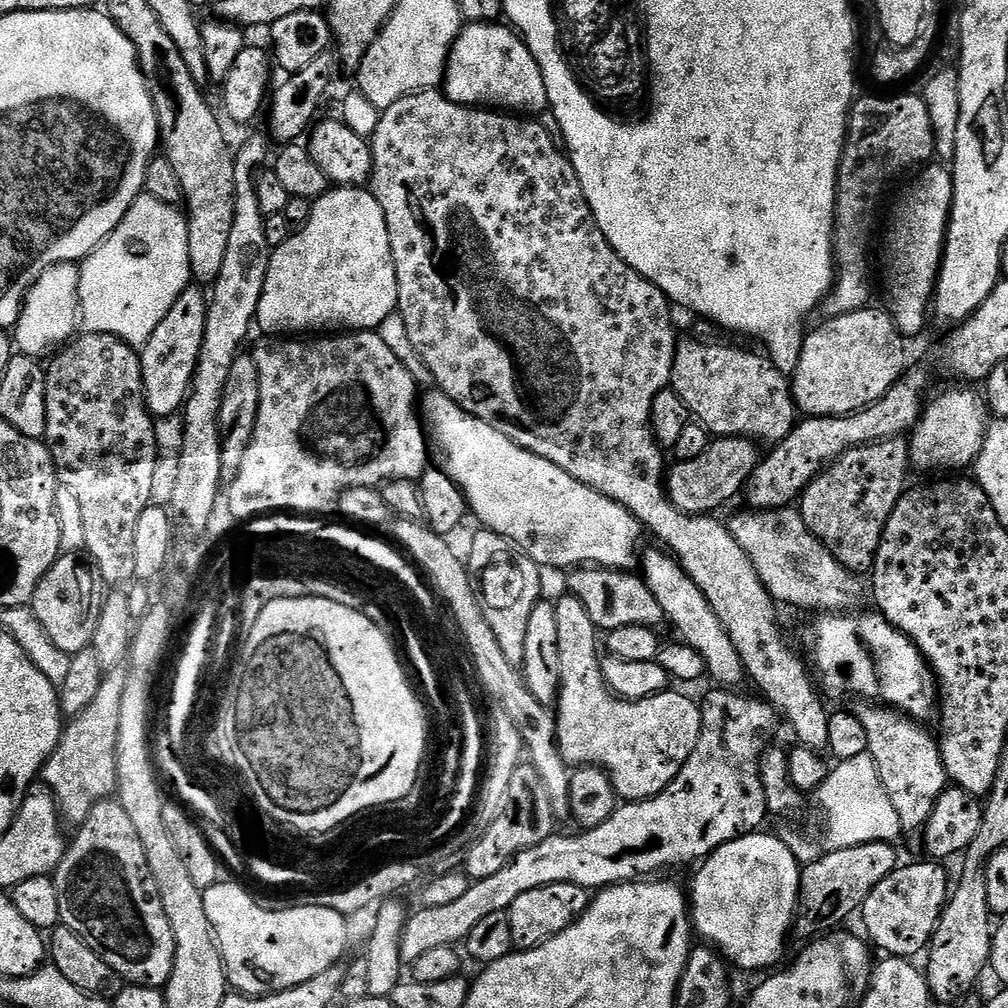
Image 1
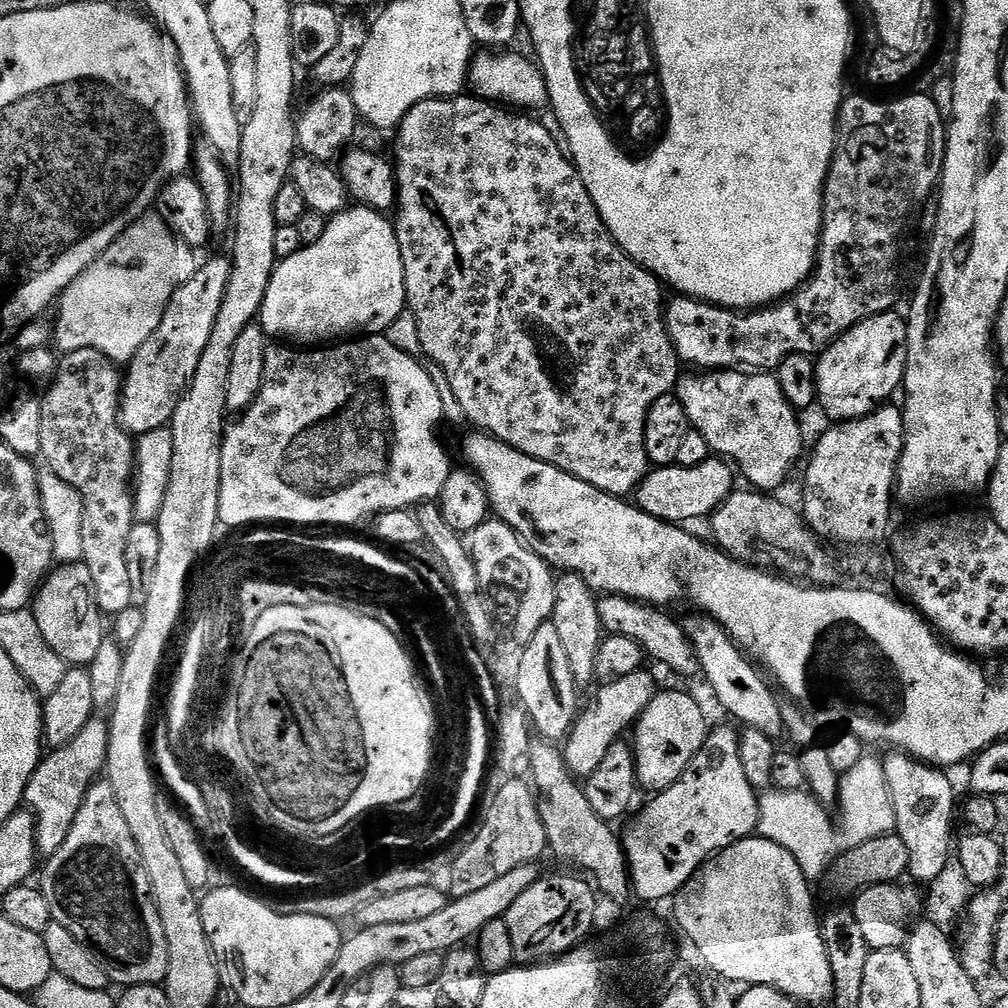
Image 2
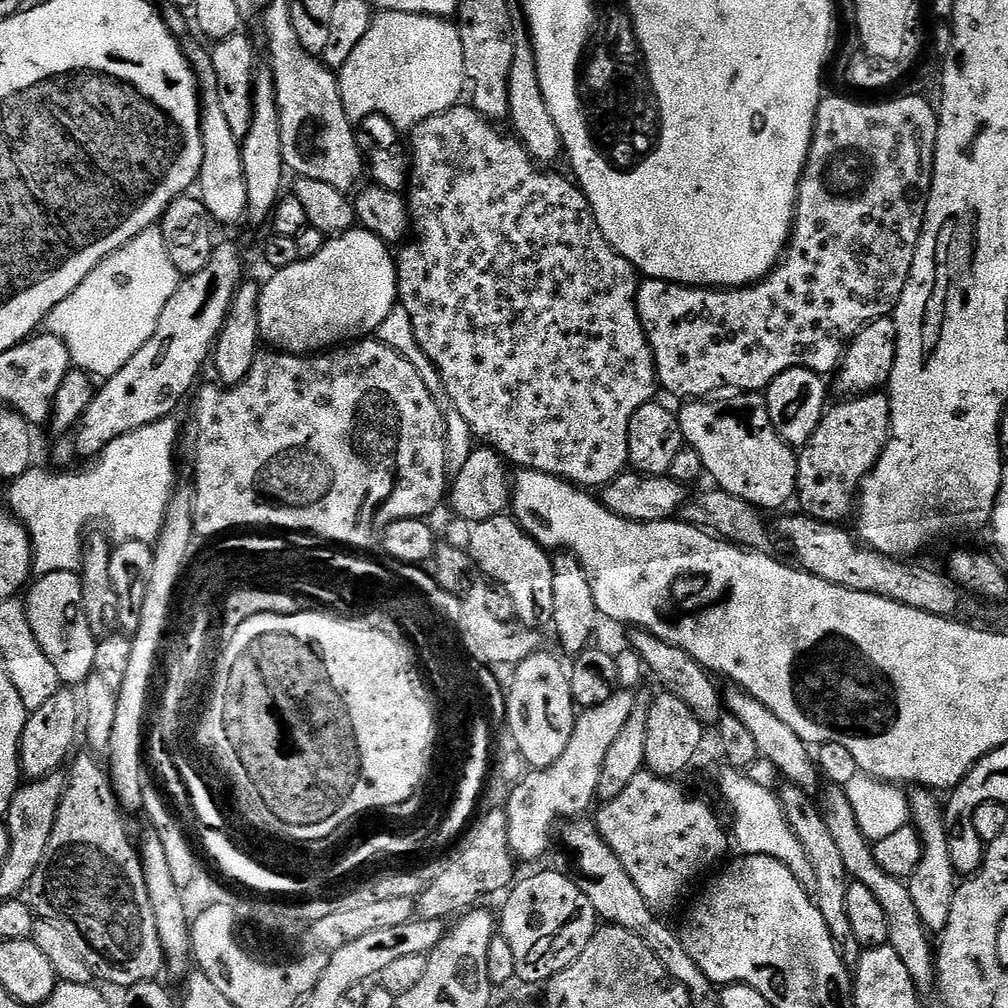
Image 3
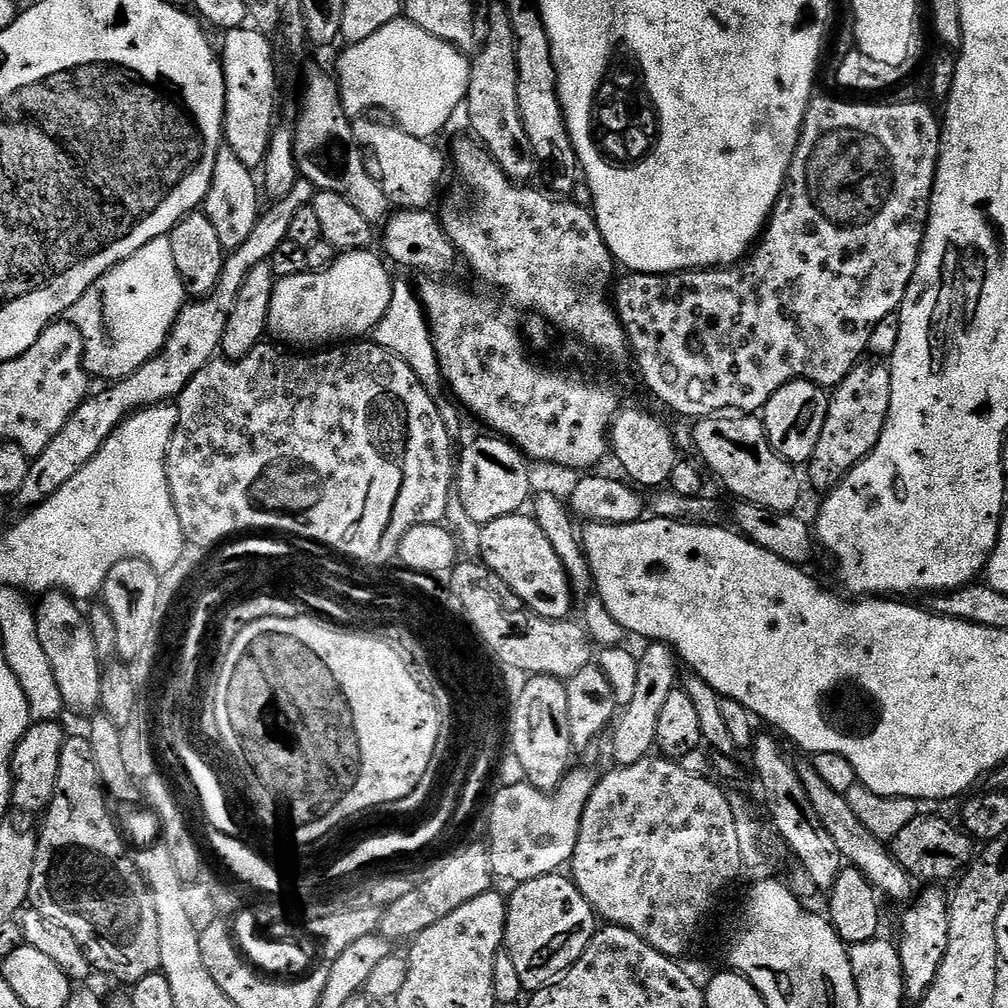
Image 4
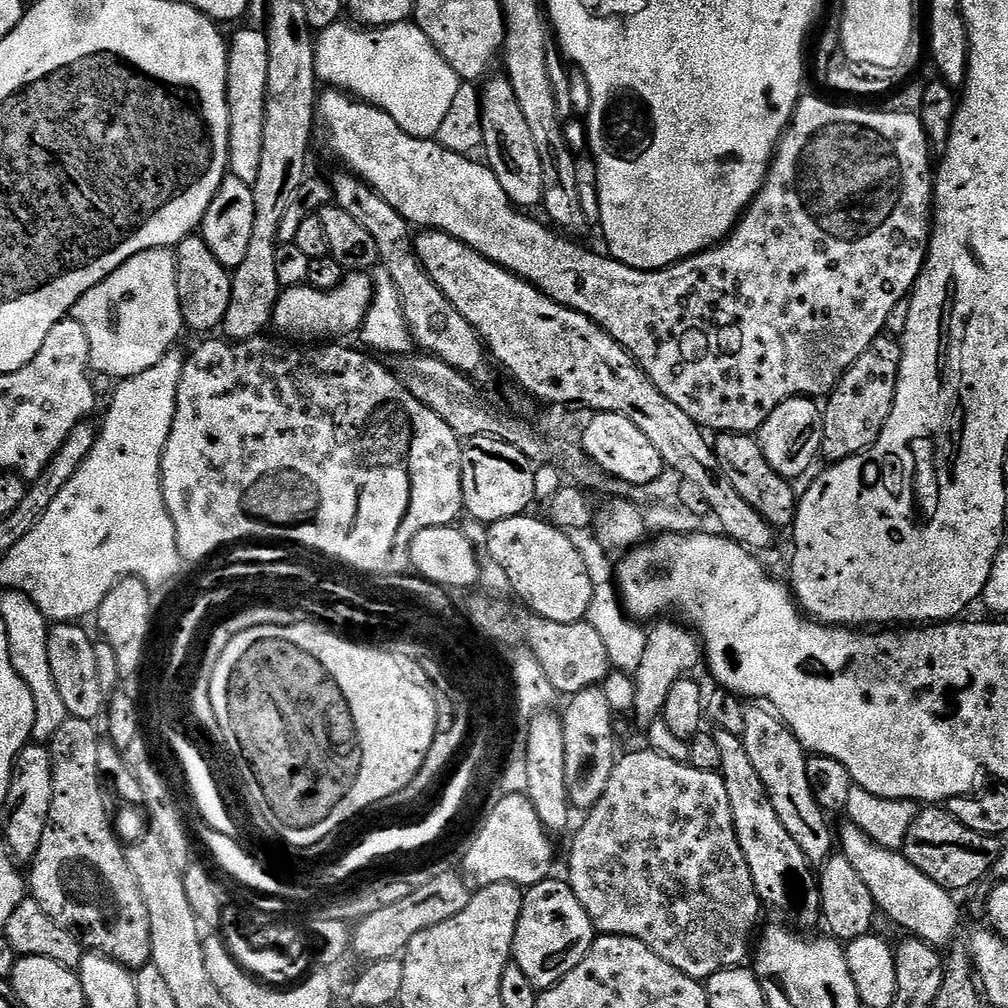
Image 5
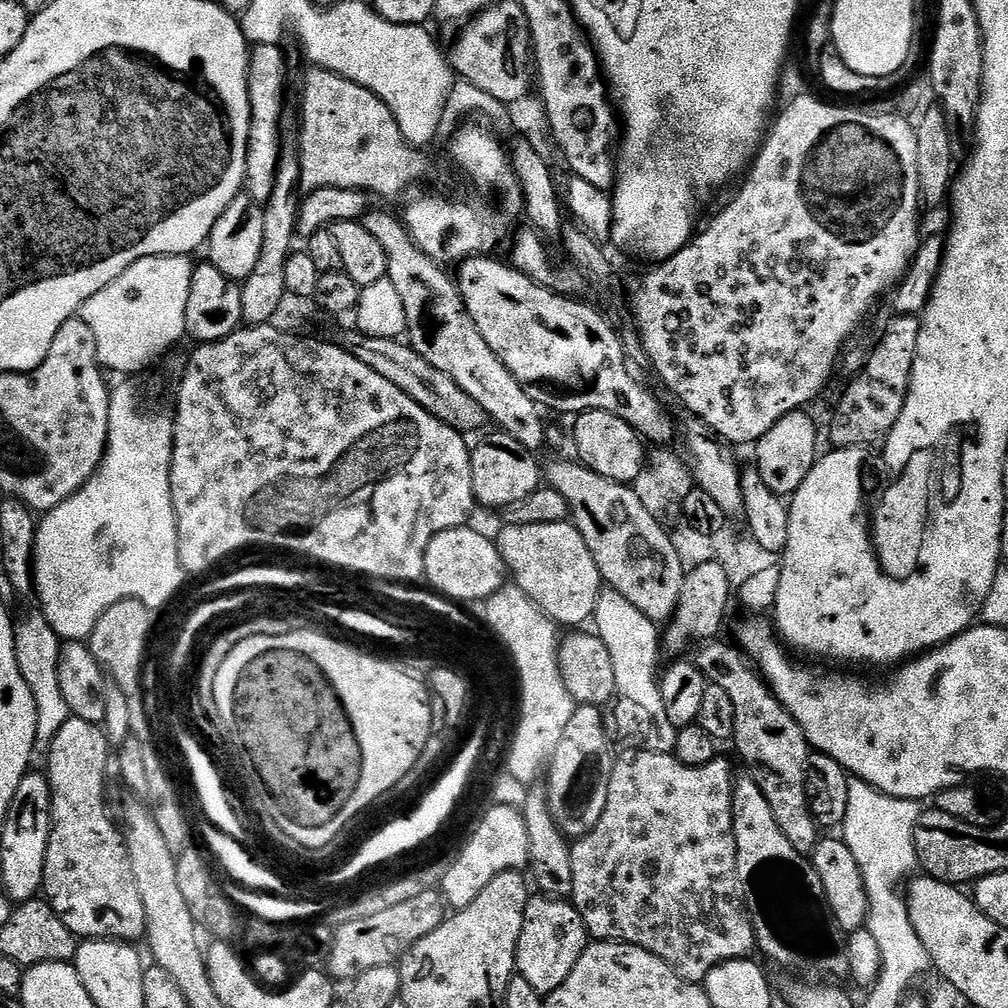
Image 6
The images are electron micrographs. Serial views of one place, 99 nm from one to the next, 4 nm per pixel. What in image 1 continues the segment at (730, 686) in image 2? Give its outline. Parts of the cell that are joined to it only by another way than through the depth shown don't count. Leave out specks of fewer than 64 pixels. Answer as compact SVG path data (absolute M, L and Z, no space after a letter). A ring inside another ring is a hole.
M660 550L660 553L648 552L645 556L643 553L642 568L643 564L644 585L648 587L650 594L654 594L654 598L658 598L658 606L662 606L667 623L669 625L672 623L676 627L677 634L680 635L677 637L683 643L690 645L703 658L707 675L709 677L712 675L720 686L745 683L746 673L742 666L742 658L738 658L738 650L734 650L734 642L730 642L722 622L718 622L718 614L714 614L702 590L698 590L696 583L684 573L680 561L667 551Z

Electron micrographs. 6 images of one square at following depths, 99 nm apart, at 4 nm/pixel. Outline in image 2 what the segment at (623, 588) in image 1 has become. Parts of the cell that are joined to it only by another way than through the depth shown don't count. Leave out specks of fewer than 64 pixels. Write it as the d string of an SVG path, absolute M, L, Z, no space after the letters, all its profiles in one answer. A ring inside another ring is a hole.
M601 595L596 601L601 629L609 636L625 636L638 642L649 657L660 664L673 668L680 676L697 675L700 663L696 660L696 651L688 635L684 633L683 623L668 616L667 611L638 600L629 600L627 596Z

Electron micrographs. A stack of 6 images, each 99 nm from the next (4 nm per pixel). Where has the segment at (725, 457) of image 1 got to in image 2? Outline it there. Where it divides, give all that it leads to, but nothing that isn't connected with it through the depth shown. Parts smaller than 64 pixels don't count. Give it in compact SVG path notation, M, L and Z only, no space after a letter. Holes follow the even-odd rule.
M709 458L696 466L656 466L649 471L634 493L634 503L646 514L668 524L687 525L687 520L711 517L716 508L734 491L734 468L723 458Z

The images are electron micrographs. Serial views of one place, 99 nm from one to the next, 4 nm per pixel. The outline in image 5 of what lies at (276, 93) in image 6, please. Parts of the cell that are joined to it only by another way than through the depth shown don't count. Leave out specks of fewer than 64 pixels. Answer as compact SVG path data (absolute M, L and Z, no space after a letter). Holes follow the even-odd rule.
M244 28L230 36L228 52L228 105L232 108L228 161L231 175L255 184L260 166L264 130L264 99L268 86L268 38L256 28Z

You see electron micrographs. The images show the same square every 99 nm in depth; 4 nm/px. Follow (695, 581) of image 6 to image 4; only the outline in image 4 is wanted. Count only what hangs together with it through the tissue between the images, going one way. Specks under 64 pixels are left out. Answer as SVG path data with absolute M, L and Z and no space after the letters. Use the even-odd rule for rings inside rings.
M652 642L647 647L648 649L644 653L640 652L638 656L638 678L635 679L634 698L617 715L610 732L612 756L616 759L615 763L620 766L642 762L653 755L657 747L658 718L662 718L666 698L670 698L670 694L677 691L678 677L681 675L678 657L667 644Z

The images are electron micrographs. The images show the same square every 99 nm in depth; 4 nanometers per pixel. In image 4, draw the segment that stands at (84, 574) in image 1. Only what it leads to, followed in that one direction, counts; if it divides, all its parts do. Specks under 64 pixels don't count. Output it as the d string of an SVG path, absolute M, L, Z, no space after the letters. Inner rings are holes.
M63 590L45 592L35 605L38 642L50 658L54 678L58 678L58 690L62 690L65 709L72 712L92 714L100 705L100 675L102 658L96 653L96 639L92 633L89 617L79 603ZM40 600L40 604L39 604ZM80 607L80 608L79 608Z

